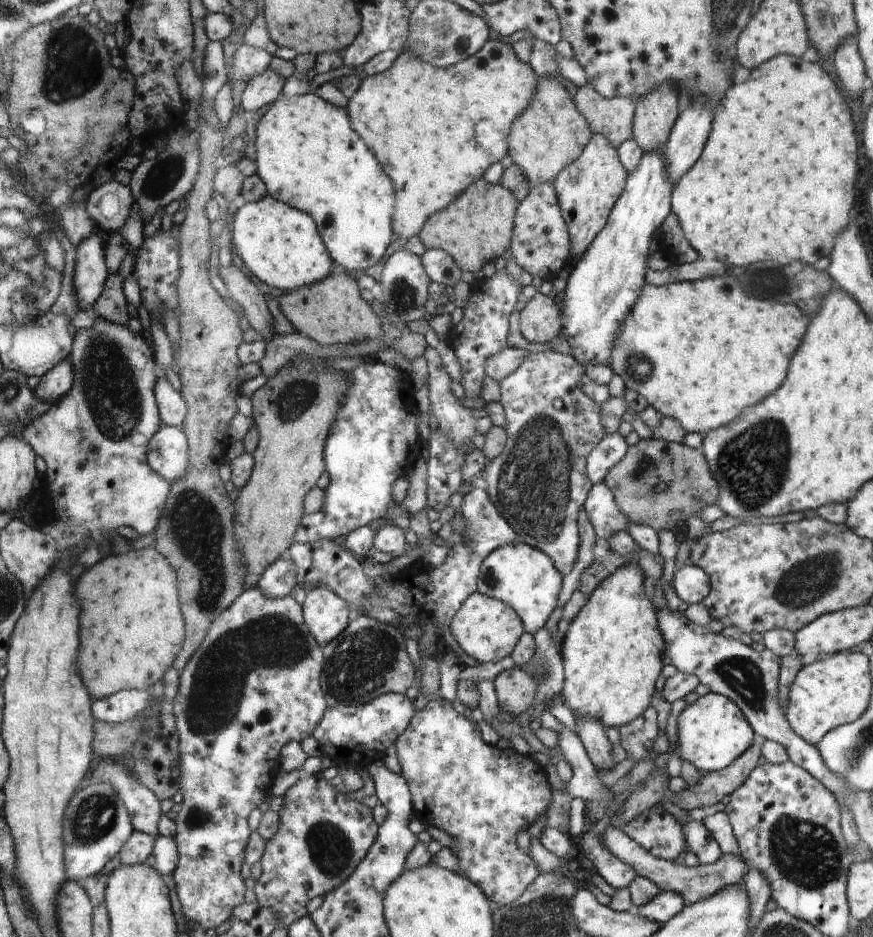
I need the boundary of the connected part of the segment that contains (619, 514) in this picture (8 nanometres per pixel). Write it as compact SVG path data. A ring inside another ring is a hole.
M606 483L593 484L592 492L585 500L588 518L600 538L614 536L620 531L627 532L629 518L618 508L613 492Z

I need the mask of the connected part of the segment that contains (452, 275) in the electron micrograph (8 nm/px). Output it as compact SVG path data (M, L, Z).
M426 249L421 261L432 282L444 284L450 289L460 281L462 270L445 250Z

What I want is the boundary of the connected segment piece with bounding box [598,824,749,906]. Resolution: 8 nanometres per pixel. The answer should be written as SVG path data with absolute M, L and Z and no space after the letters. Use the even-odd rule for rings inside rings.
M612 824L599 832L598 840L602 840L604 848L612 856L628 864L637 875L652 880L660 891L680 894L685 899L685 906L694 904L698 900L711 898L714 894L718 894L720 890L724 890L726 886L741 883L746 872L749 870L748 862L742 858L740 853L738 856L736 854L722 854L714 864L700 864L694 868L689 868L686 865L680 866L680 864L674 864L672 861L658 859L646 852L642 846L639 846L634 840L631 840L620 829L613 827Z

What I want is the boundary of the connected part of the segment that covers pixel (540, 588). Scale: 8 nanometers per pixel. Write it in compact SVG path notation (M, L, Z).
M518 541L494 549L480 567L478 592L508 604L522 618L525 633L536 634L554 612L562 588L562 578L553 559L544 551Z

